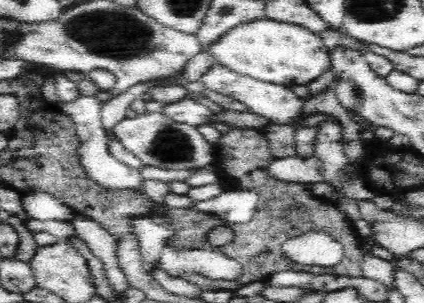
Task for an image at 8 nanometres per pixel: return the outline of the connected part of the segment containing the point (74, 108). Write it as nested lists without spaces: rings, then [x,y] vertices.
[[[79,96],[73,102],[57,102],[59,109],[63,113],[69,115],[73,119],[75,130],[79,139],[81,139],[81,147],[79,153],[82,157],[82,164],[87,173],[91,175],[103,187],[113,188],[136,188],[139,189],[143,180],[140,169],[128,168],[125,164],[118,162],[108,150],[108,138],[105,127],[103,127],[102,116],[100,113],[102,102],[96,96]]]

